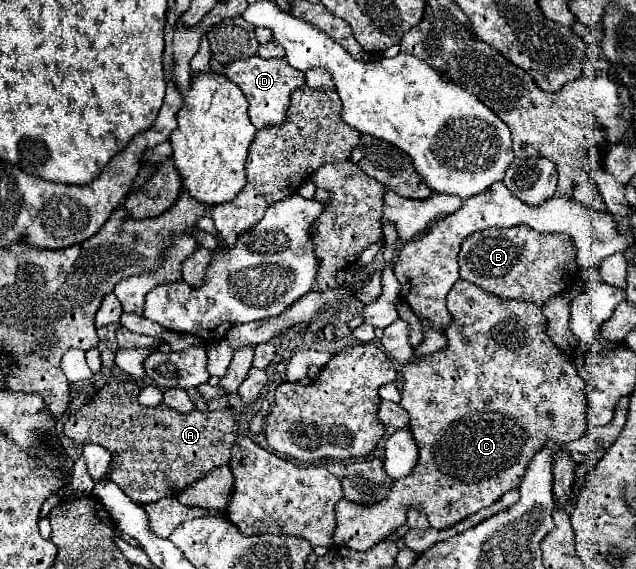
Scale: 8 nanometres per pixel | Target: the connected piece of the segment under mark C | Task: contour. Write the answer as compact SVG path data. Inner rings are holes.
M459 279L453 289L447 295L447 311L451 313L453 321L451 325L445 329L445 337L447 337L447 347L439 353L431 353L431 355L423 355L419 357L419 361L413 361L411 365L403 365L401 369L401 377L403 377L403 391L401 391L401 407L409 413L411 417L411 431L415 437L415 443L419 447L419 461L415 465L415 469L411 471L411 475L395 481L387 493L387 497L383 501L379 501L379 505L355 505L353 501L341 499L335 505L335 513L337 513L337 529L333 533L333 541L335 545L345 545L357 551L367 551L373 545L377 545L379 541L391 537L401 525L405 525L407 519L407 509L415 507L421 513L427 515L431 527L435 529L447 529L455 523L459 523L461 519L477 513L483 507L489 507L493 501L497 501L501 495L505 495L511 489L517 489L521 483L521 475L525 475L525 469L531 461L531 457L535 453L539 453L539 449L547 443L547 441L555 441L559 445L565 445L569 441L581 439L585 437L589 425L587 425L586 417L586 397L584 393L585 383L577 373L575 373L575 363L571 361L569 355L565 355L547 335L545 335L545 315L541 311L539 305L529 303L529 301L515 301L515 299L499 299L479 287L475 287L469 281Z

